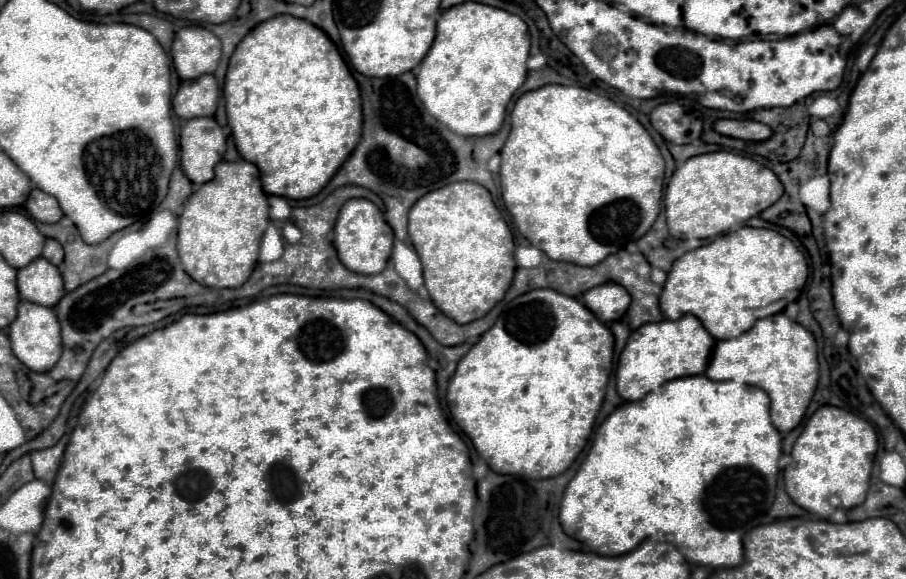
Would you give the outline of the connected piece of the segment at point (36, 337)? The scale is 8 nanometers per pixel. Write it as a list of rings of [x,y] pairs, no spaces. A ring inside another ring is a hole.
[[[25,300],[19,302],[19,314],[9,328],[9,338],[13,354],[33,372],[49,372],[61,356],[61,326],[57,322],[53,308]]]

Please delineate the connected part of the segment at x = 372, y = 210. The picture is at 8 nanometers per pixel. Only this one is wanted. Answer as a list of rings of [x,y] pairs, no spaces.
[[[353,198],[343,204],[339,218],[335,222],[333,244],[337,248],[339,260],[349,270],[353,270],[357,274],[379,274],[391,256],[393,240],[395,240],[393,228],[385,222],[381,210],[373,202],[369,202],[365,198]]]

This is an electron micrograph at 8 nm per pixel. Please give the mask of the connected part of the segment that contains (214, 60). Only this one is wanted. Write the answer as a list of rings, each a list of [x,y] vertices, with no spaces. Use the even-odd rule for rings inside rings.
[[[185,26],[175,34],[171,58],[181,80],[213,74],[221,58],[221,40],[207,28]]]

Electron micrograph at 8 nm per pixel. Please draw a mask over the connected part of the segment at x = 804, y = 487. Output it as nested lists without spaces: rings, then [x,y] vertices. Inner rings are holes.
[[[821,406],[807,420],[803,434],[797,438],[797,442],[793,446],[793,452],[791,452],[793,462],[783,472],[785,490],[795,504],[799,504],[801,508],[805,508],[811,514],[817,514],[821,518],[829,518],[835,512],[835,506],[831,506],[833,496],[837,496],[841,500],[843,510],[859,506],[859,504],[863,504],[867,488],[869,488],[869,476],[871,476],[875,452],[877,452],[877,434],[864,417],[848,410],[841,410],[837,406]]]

